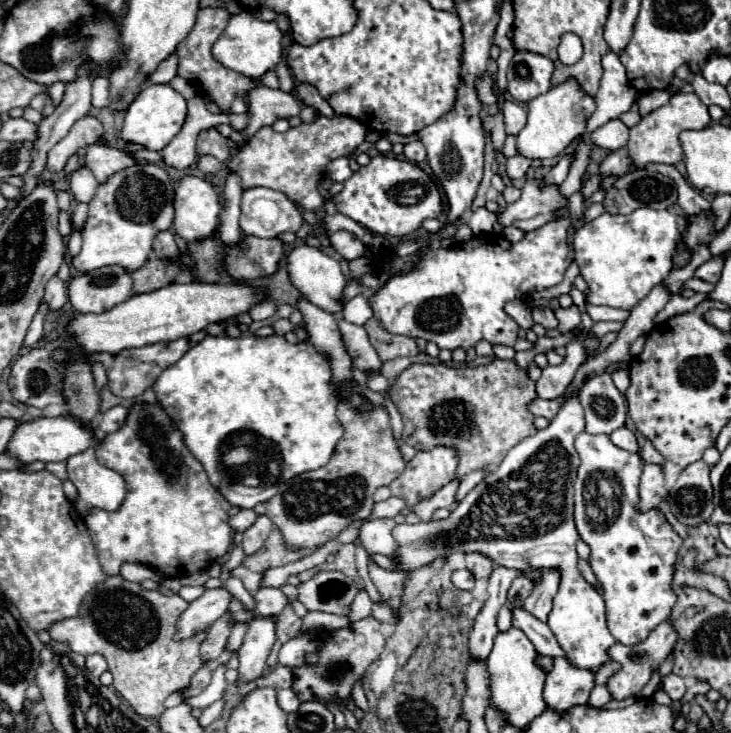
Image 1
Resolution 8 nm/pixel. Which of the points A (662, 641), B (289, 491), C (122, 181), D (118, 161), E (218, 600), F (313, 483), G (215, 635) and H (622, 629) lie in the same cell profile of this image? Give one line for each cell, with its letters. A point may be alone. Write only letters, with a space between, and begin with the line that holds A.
A
B F
C
D
E
G
H

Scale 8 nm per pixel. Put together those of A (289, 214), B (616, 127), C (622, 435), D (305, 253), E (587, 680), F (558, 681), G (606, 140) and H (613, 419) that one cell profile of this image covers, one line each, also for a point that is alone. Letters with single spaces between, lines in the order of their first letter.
A
B G
C
D
E F
H

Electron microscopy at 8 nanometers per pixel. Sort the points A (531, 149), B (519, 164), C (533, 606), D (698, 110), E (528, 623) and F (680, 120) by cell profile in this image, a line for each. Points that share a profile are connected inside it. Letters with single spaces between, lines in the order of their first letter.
A
B
C
D F
E

